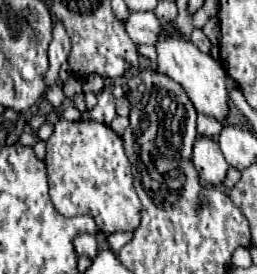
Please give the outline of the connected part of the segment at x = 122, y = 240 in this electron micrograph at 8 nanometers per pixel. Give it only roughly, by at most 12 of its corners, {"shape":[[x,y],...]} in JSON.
{"shape":[[114,232],[108,236],[112,252],[130,242],[130,232]]}

